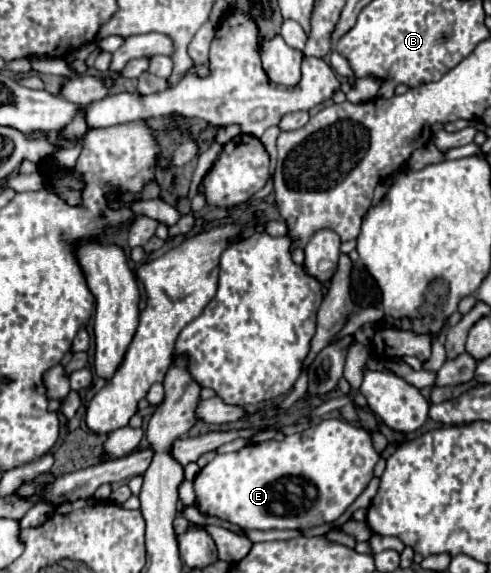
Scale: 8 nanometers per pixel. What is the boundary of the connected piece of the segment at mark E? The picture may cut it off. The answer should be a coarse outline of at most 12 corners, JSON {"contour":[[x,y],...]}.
{"contour":[[326,419],[218,453],[198,509],[242,529],[336,521],[374,477],[370,435]]}

